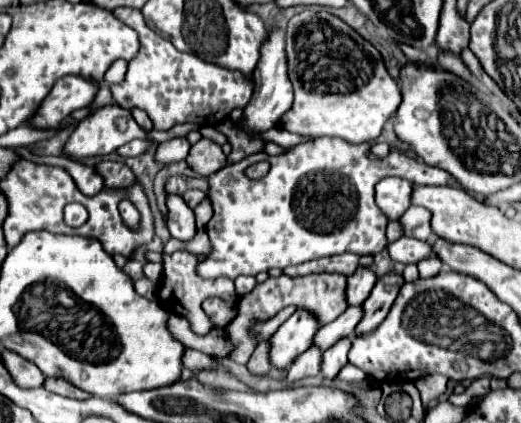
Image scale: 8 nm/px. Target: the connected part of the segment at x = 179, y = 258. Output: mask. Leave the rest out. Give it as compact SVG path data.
M175 251L173 255L163 255L163 279L161 279L161 285L159 285L159 291L157 291L157 299L171 313L185 317L189 321L191 329L197 335L205 335L207 331L213 329L213 325L207 319L207 315L203 313L201 303L205 299L209 299L209 297L219 297L219 299L225 299L225 301L235 301L237 293L235 293L235 287L233 287L231 279L215 279L215 281L201 279L201 277L195 275L195 267L197 267L197 257L193 253L189 253L189 251Z

